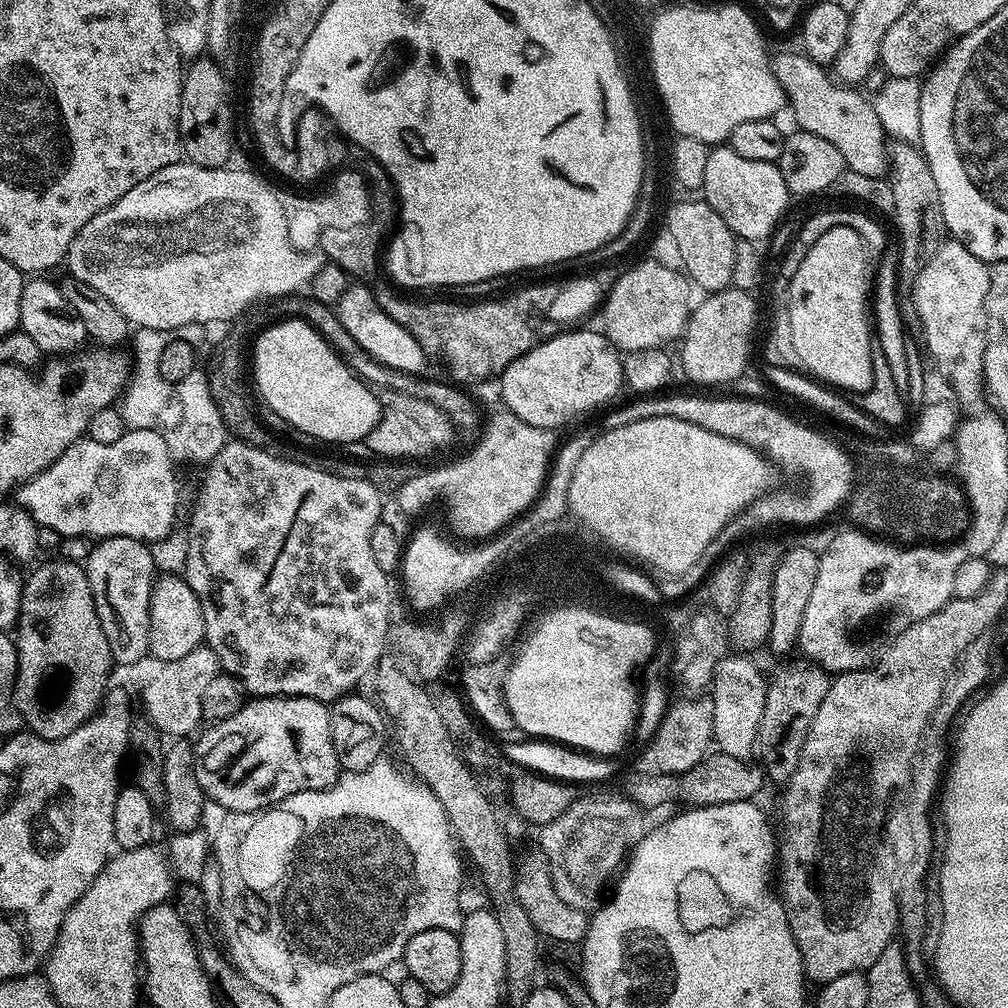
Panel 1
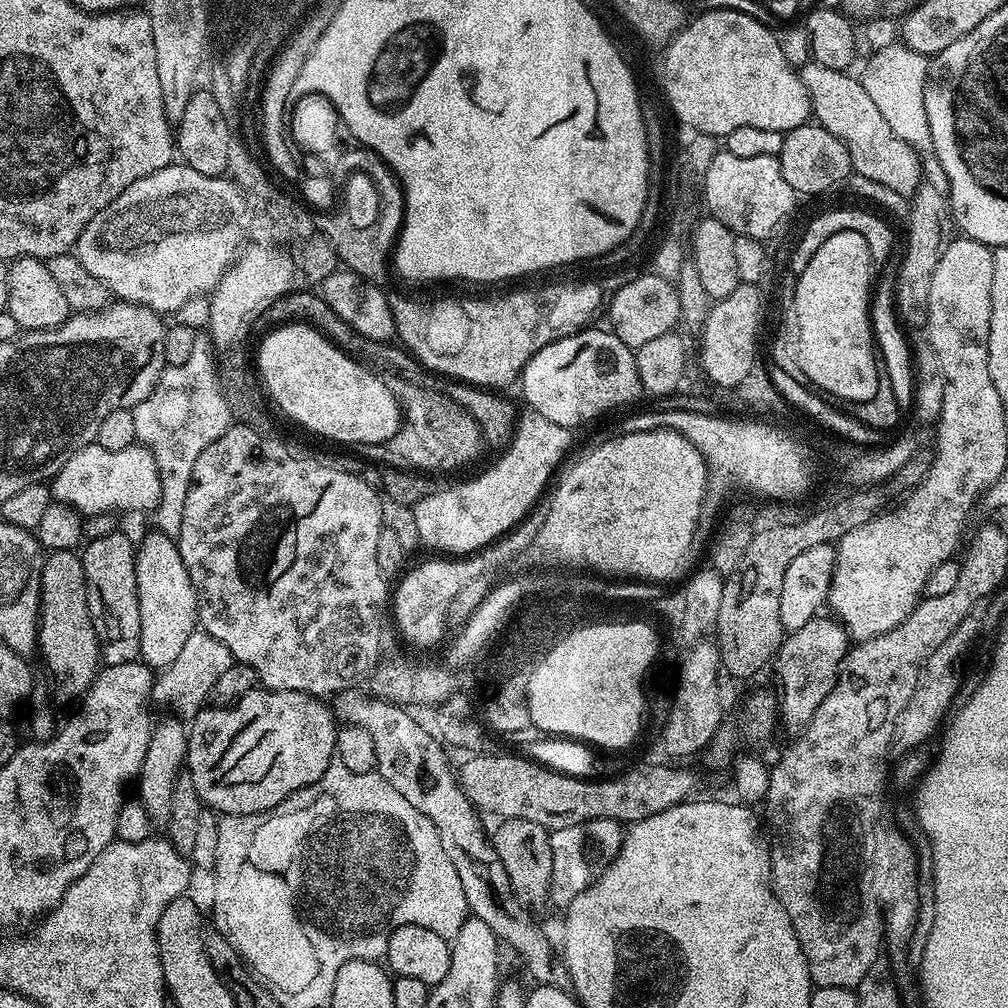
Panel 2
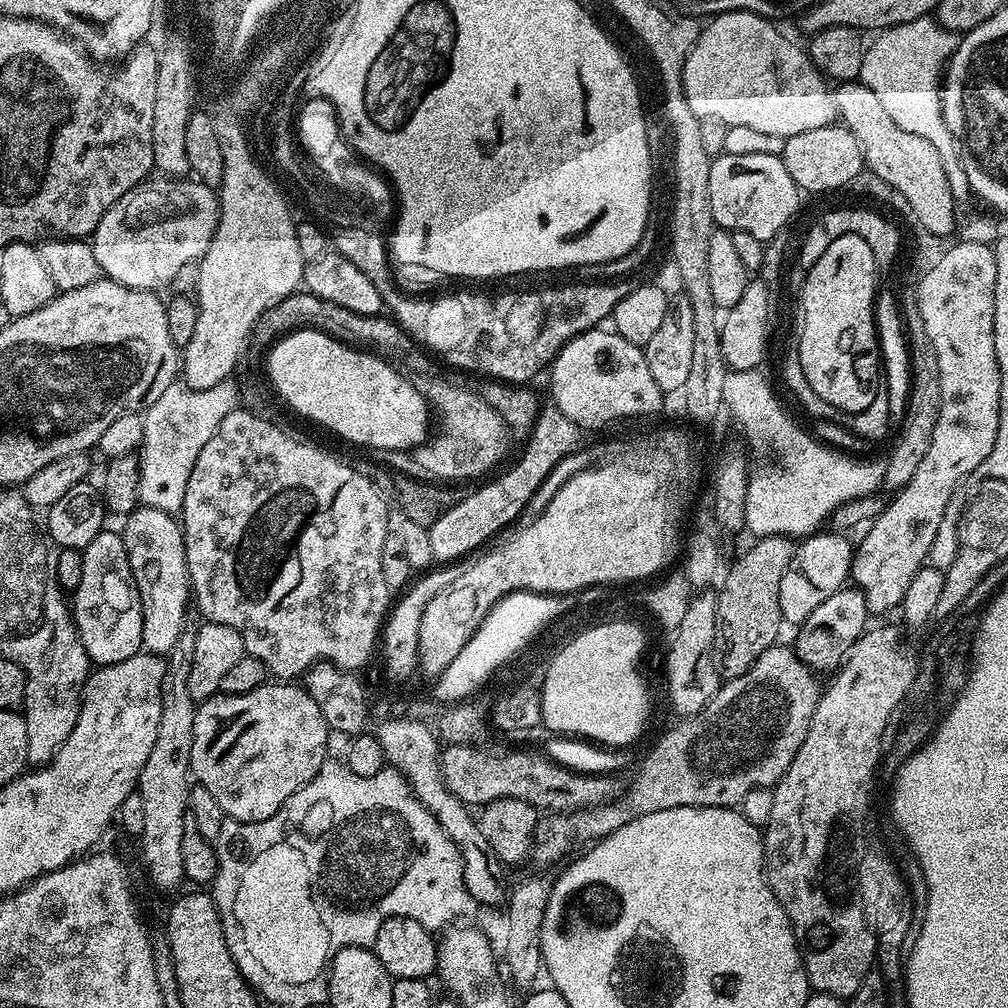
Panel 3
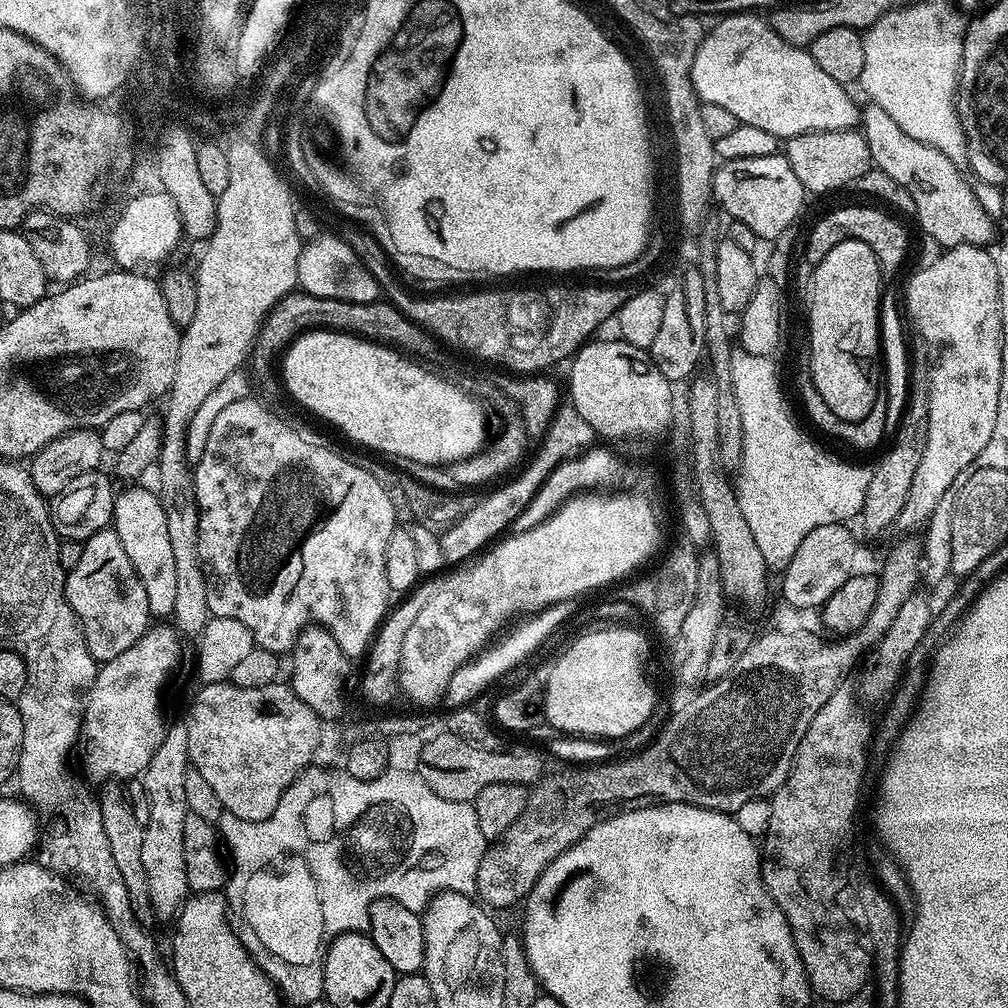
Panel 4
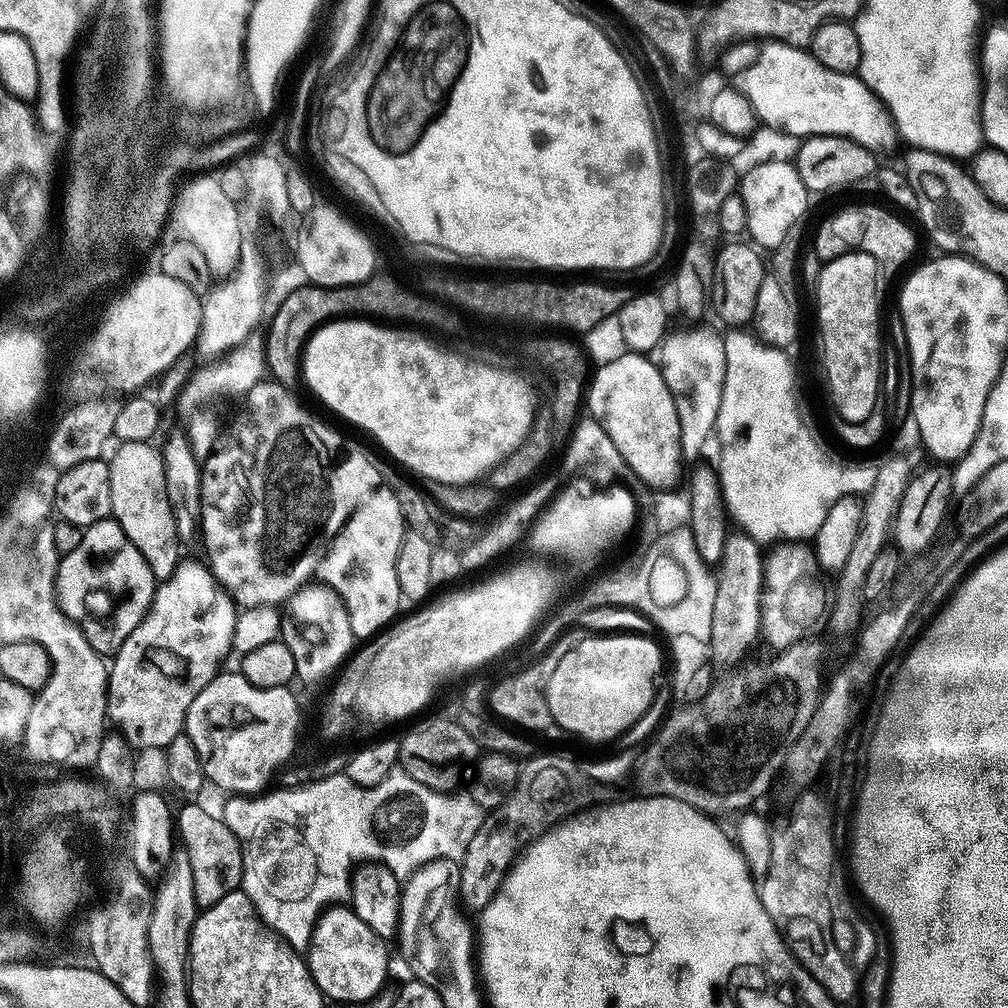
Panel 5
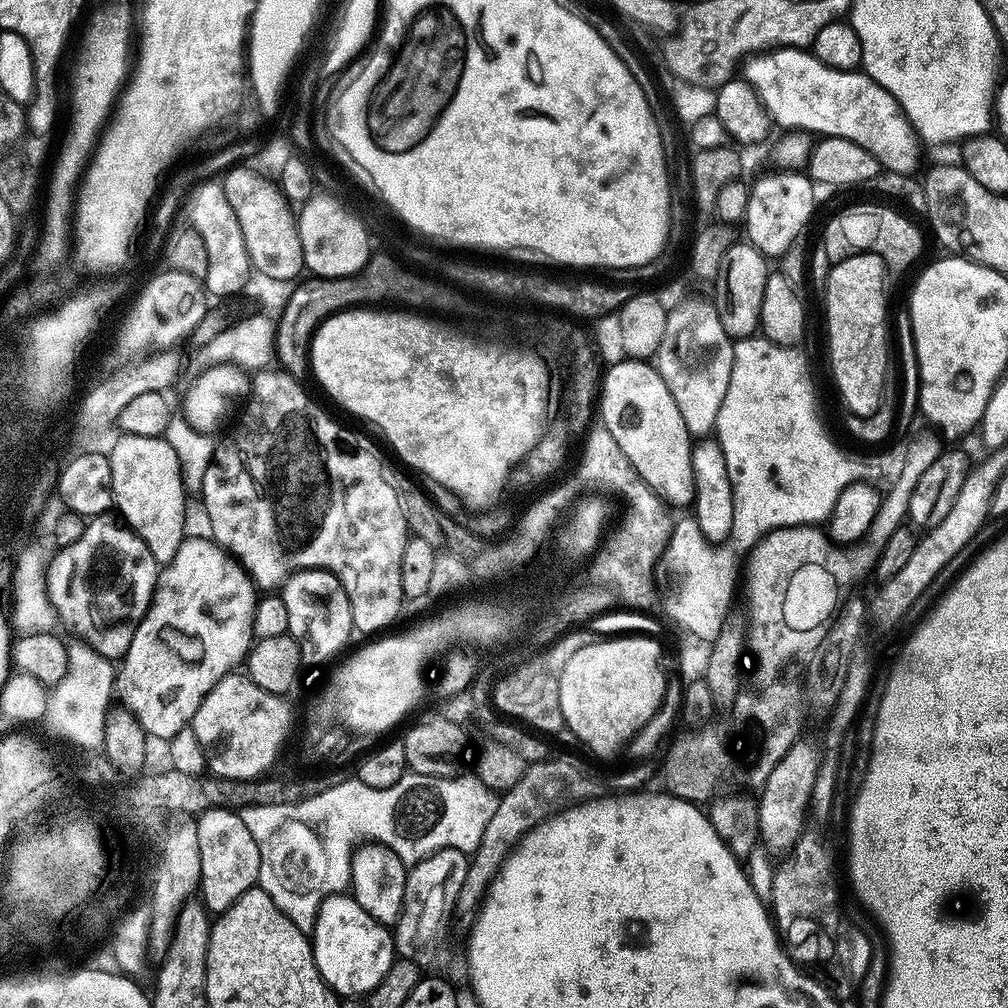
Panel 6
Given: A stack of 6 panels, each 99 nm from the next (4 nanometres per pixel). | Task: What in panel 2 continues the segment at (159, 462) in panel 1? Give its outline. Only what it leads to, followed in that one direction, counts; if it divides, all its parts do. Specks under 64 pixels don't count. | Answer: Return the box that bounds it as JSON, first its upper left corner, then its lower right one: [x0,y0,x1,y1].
[50,442,160,517]

